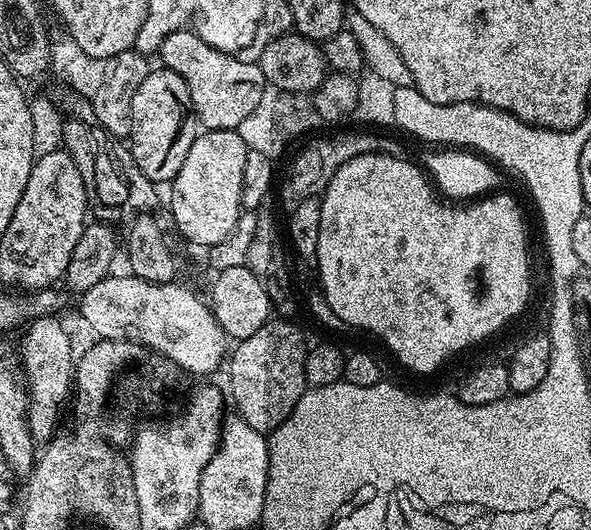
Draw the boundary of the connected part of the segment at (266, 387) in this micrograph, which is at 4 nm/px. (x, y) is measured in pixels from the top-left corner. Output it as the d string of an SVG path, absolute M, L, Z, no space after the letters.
M269 318L250 338L239 341L236 348L231 349L227 361L228 384L232 387L230 400L236 403L235 411L254 430L265 434L276 431L286 418L292 416L294 406L304 397L306 385L304 371L306 370L306 354L308 348L304 344L304 336L296 324L288 320Z

